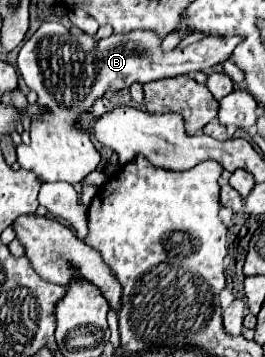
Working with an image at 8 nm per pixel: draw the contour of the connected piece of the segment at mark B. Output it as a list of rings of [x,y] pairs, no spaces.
[[[45,21],[19,51],[19,71],[25,85],[37,93],[37,103],[47,107],[47,115],[31,121],[31,141],[17,147],[17,163],[39,175],[43,181],[81,183],[101,161],[87,131],[77,123],[83,111],[89,111],[105,93],[117,93],[133,83],[149,83],[155,79],[207,71],[231,57],[239,39],[203,37],[183,49],[163,51],[161,37],[155,31],[131,31],[127,35],[111,35],[97,41],[91,35],[71,35],[67,27],[55,21]]]

